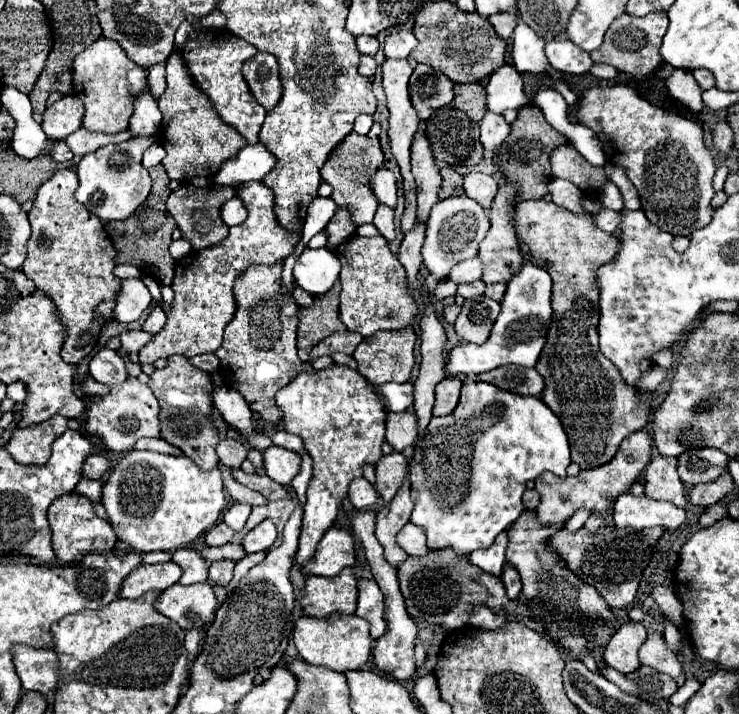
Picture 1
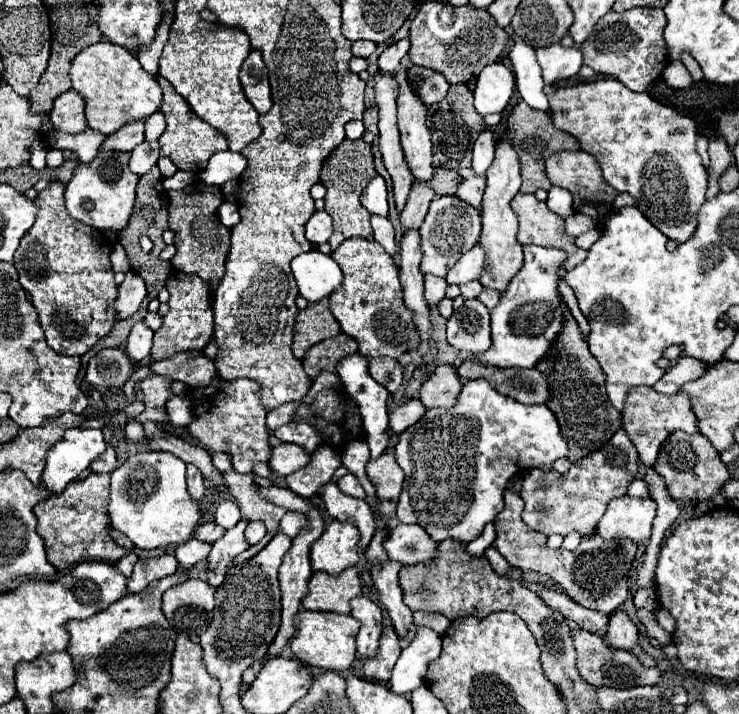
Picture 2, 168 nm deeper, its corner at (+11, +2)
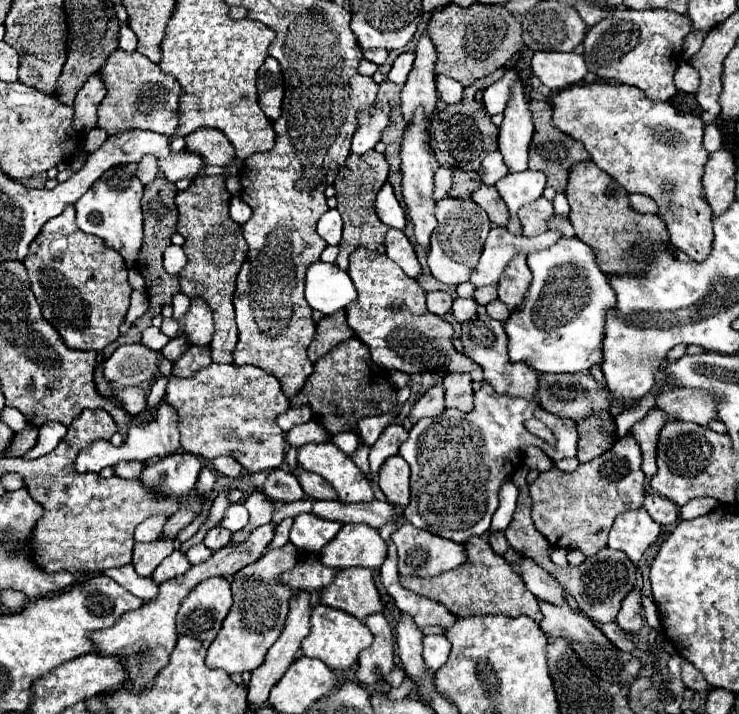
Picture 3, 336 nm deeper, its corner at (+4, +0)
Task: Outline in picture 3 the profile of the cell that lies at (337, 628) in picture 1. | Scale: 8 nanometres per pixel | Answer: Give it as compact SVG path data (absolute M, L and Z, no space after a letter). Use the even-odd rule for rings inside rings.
M318 604L312 608L310 624L312 624L310 634L302 640L304 656L318 658L326 666L330 666L332 670L338 670L338 672L348 670L358 660L358 654L372 644L372 634L364 622L360 622L358 618L354 618L342 610L328 608L324 604Z

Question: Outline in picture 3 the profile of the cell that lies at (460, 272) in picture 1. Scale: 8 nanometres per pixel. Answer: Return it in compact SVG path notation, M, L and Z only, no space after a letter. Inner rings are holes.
M492 226L488 238L486 238L486 248L476 264L476 268L470 274L470 282L474 286L488 286L494 284L504 266L510 262L510 258L518 252L522 254L530 254L534 250L544 250L554 246L564 234L558 230L548 230L540 236L534 238L526 238L526 236L514 236L510 234L506 228L500 226Z

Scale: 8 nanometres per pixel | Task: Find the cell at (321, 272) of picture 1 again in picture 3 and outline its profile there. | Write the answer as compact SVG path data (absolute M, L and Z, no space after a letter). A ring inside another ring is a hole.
M314 262L306 270L306 300L314 310L330 316L356 300L356 288L348 272L330 262Z

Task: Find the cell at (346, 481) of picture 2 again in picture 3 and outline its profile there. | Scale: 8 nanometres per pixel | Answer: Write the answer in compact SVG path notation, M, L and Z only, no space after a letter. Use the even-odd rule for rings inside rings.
M332 442L300 446L298 464L300 468L320 474L326 482L330 482L336 488L340 502L350 504L350 502L374 500L368 478L352 462L352 458L348 458Z

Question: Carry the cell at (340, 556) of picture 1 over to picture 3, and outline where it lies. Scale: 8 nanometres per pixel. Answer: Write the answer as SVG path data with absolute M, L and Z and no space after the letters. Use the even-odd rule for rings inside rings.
M344 524L342 530L322 548L322 564L344 570L350 566L380 568L386 558L386 542L376 528Z

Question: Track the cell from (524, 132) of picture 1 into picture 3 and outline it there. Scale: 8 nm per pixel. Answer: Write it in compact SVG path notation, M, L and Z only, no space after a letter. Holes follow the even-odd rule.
M532 100L530 112L532 112L532 120L534 120L534 138L530 142L530 168L538 170L546 176L546 186L552 186L556 192L564 192L566 190L566 176L568 176L568 170L572 168L572 164L588 160L590 154L586 152L584 144L580 144L572 136L560 132L552 124L552 108L548 102Z

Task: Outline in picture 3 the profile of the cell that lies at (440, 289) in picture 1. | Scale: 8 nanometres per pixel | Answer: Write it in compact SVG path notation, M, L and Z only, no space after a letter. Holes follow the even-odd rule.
M440 290L428 292L428 296L426 296L426 306L428 306L428 310L430 310L432 314L444 316L444 314L450 310L450 306L452 306L452 296L450 296L448 292L440 292Z

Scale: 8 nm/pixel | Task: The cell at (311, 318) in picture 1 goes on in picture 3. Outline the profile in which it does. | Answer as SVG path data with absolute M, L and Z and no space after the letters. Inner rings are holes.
M344 310L332 314L332 316L324 316L316 324L316 336L314 336L312 344L308 346L308 358L312 362L316 362L328 350L332 350L334 346L338 346L340 342L344 342L344 340L348 340L352 336L354 336L354 330L346 324Z

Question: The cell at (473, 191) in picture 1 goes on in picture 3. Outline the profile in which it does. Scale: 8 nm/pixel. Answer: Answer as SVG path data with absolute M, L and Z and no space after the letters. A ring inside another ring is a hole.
M494 186L478 188L472 194L472 200L486 210L492 224L496 224L496 226L506 226L508 224L508 208L506 208L504 200L500 198L500 194Z

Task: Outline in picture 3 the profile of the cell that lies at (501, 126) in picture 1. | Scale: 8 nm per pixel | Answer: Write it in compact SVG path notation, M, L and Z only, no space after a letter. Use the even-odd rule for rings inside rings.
M498 150L488 152L482 166L480 166L480 170L478 170L478 174L480 174L482 182L488 184L488 186L494 186L500 178L504 178L508 174L508 170L502 162L502 154Z

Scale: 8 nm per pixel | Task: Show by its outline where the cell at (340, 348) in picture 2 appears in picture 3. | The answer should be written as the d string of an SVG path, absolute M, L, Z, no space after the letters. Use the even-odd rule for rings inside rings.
M350 338L332 348L324 358L314 364L314 372L308 376L304 388L296 398L290 400L290 404L308 404L314 410L314 420L320 422L328 432L338 434L342 430L356 432L356 422L364 416L388 412L392 408L394 396L396 390L388 388L382 368L378 368L370 358L368 346L358 338ZM370 402L376 402L378 408L370 408Z

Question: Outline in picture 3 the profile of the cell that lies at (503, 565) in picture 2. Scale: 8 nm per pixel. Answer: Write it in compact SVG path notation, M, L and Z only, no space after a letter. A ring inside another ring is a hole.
M498 532L498 534L492 534L492 536L488 538L488 542L490 542L490 546L492 546L492 550L494 550L494 552L496 552L498 556L504 556L504 554L508 552L508 548L510 548L502 532Z

